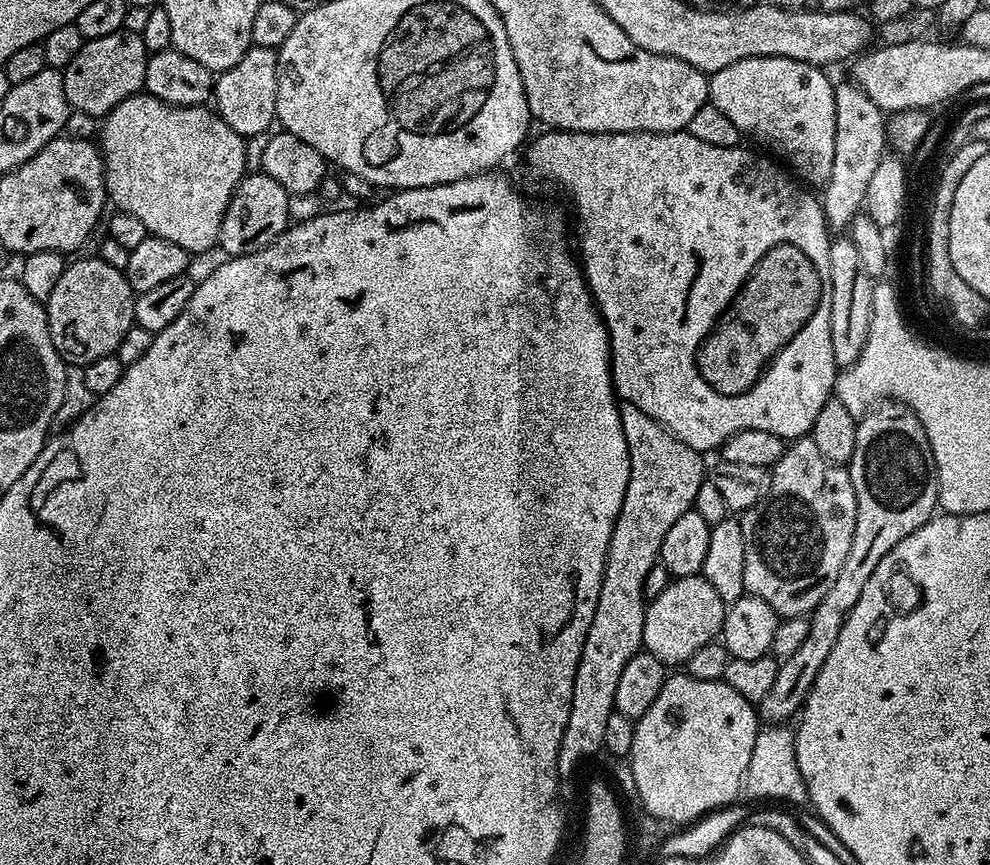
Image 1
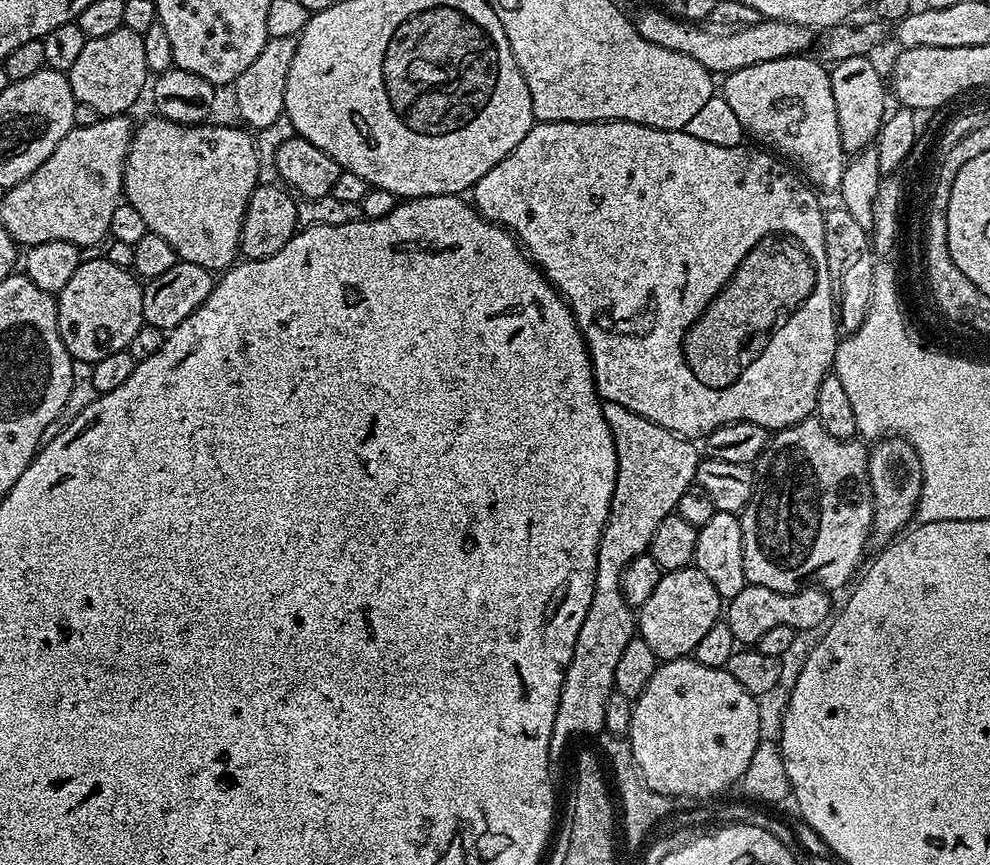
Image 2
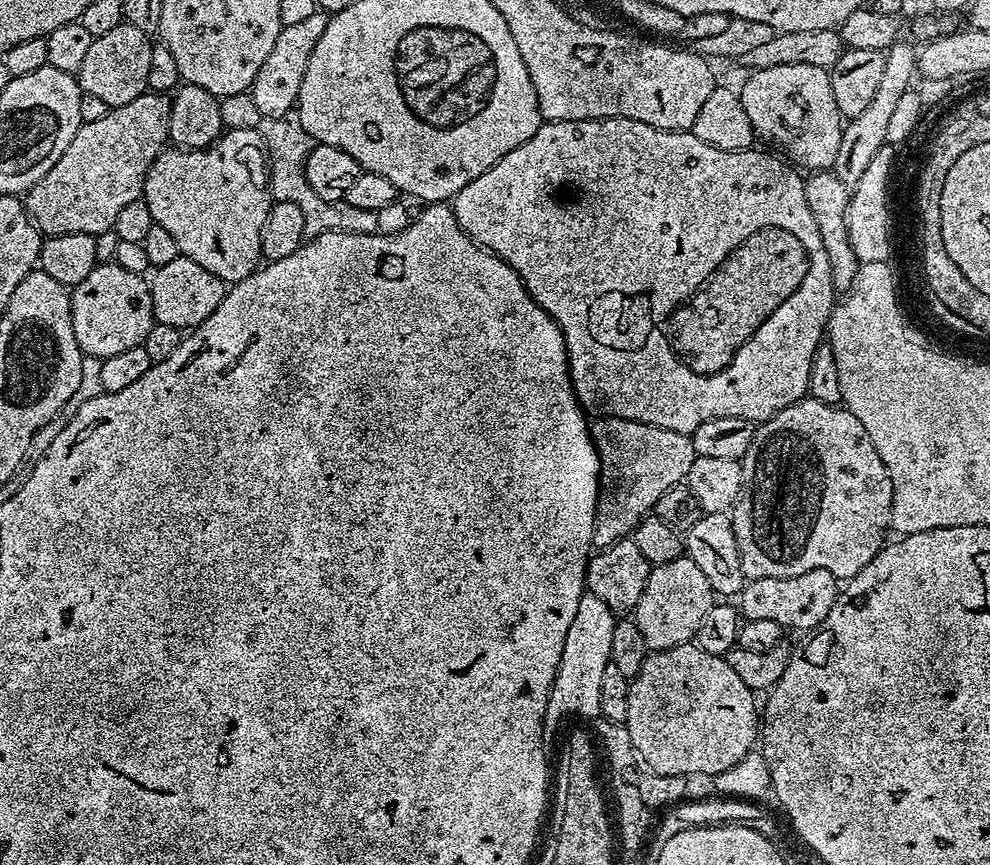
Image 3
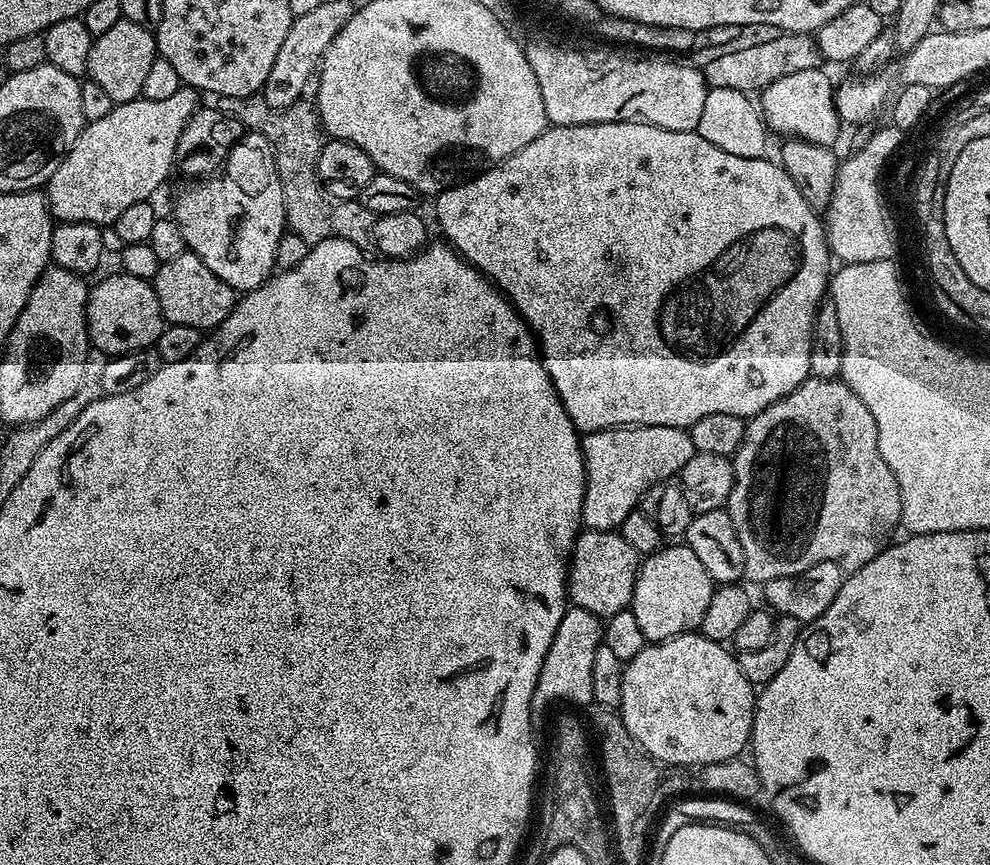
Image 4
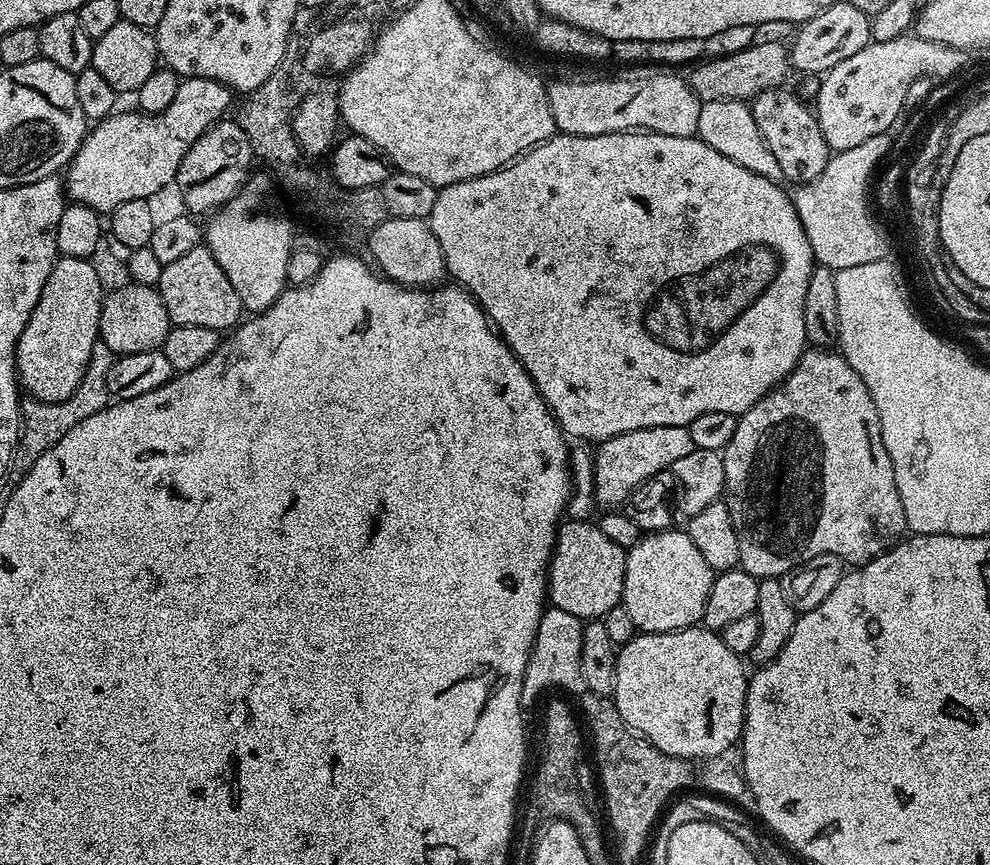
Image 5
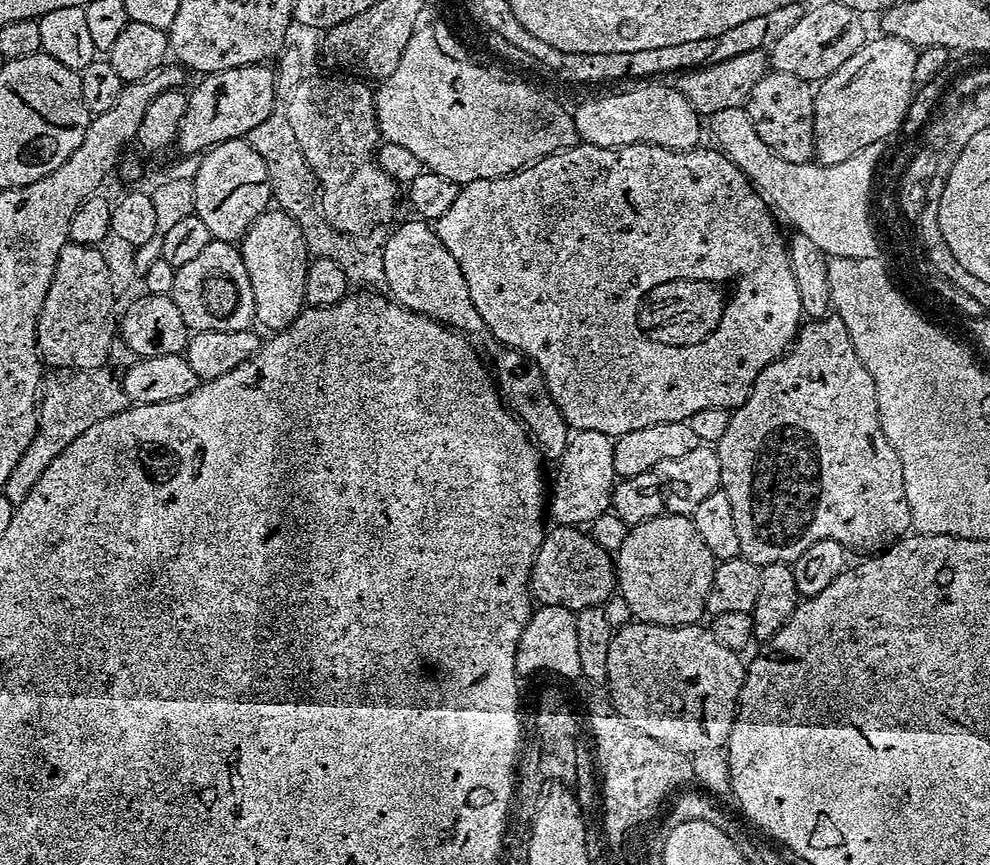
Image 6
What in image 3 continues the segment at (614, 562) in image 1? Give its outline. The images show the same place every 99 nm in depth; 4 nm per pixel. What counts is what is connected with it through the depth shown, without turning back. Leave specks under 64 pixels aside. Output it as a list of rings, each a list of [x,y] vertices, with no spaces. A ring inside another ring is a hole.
[[[601,416],[591,421],[590,431],[600,459],[600,493],[596,499],[592,543],[601,550],[618,543],[624,537],[631,537],[645,516],[655,509],[658,498],[662,498],[662,494],[666,494],[666,490],[670,490],[675,484],[683,484],[687,481],[690,466],[694,466],[697,454],[689,433],[666,430],[626,418]],[[586,594],[582,602],[578,602],[574,622],[566,634],[566,646],[562,646],[562,662],[558,662],[558,674],[546,702],[545,733],[552,734],[567,716],[581,716],[589,721],[600,716],[598,701],[602,674],[606,674],[606,666],[612,662],[610,646],[614,643],[617,619],[617,613],[612,612],[610,606],[596,596]]]

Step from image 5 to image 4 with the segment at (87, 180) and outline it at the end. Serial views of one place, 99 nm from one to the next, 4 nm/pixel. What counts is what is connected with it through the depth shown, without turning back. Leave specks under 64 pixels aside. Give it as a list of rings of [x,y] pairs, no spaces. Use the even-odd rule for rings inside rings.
[[[181,86],[173,96],[157,100],[137,98],[113,106],[110,114],[98,118],[98,122],[85,123],[46,185],[53,221],[112,226],[126,206],[149,201],[153,191],[174,172],[178,138],[196,113],[196,99],[196,89]]]

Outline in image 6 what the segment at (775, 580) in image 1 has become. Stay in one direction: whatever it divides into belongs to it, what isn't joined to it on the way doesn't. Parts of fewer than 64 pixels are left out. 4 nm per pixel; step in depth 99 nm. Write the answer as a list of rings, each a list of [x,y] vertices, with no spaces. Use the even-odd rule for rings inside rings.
[[[829,314],[829,315],[827,315],[827,316],[823,316],[823,317],[822,317],[822,318],[821,318],[821,319],[820,319],[820,320],[808,320],[808,321],[807,321],[807,322],[804,322],[804,323],[801,323],[801,325],[800,325],[800,327],[799,327],[799,329],[798,329],[798,331],[797,331],[797,333],[796,333],[796,336],[795,336],[795,337],[794,337],[794,338],[793,338],[793,339],[792,339],[792,343],[791,343],[791,345],[790,345],[790,347],[789,347],[789,349],[788,349],[788,351],[787,351],[787,352],[785,352],[785,353],[784,353],[784,355],[783,355],[783,356],[779,356],[779,358],[777,358],[777,360],[775,360],[775,361],[774,361],[774,362],[770,362],[770,366],[766,366],[766,367],[765,367],[765,368],[764,368],[764,369],[763,369],[763,370],[762,370],[762,374],[758,374],[758,378],[757,378],[757,379],[756,379],[756,381],[755,381],[755,382],[754,382],[754,386],[753,386],[753,387],[752,387],[752,389],[751,389],[751,390],[750,390],[750,394],[749,394],[749,395],[748,395],[748,397],[747,397],[747,398],[746,398],[746,402],[742,402],[742,403],[741,403],[741,404],[739,404],[739,406],[737,406],[737,407],[736,407],[736,408],[733,408],[733,409],[731,409],[731,414],[732,414],[732,417],[731,417],[731,418],[730,418],[730,422],[726,422],[726,430],[722,430],[722,438],[721,438],[721,439],[720,439],[720,440],[719,440],[719,442],[717,442],[717,444],[716,444],[716,445],[714,445],[714,447],[715,447],[715,450],[716,450],[716,453],[717,453],[717,454],[718,454],[718,466],[720,466],[720,467],[721,467],[721,468],[722,468],[722,478],[721,478],[721,479],[720,479],[720,487],[721,487],[721,489],[722,489],[722,491],[724,491],[724,493],[725,493],[725,494],[726,494],[726,498],[730,498],[730,511],[732,511],[732,512],[733,512],[733,514],[734,514],[734,531],[736,531],[736,533],[738,533],[738,546],[739,546],[739,547],[740,547],[740,555],[741,555],[741,556],[743,556],[743,557],[744,557],[744,559],[745,559],[745,560],[749,560],[749,562],[750,562],[750,563],[751,563],[751,564],[755,564],[755,565],[757,565],[757,566],[763,566],[763,565],[765,565],[765,564],[791,564],[791,563],[792,563],[792,561],[793,561],[793,560],[796,560],[796,559],[798,559],[798,558],[799,558],[799,557],[800,557],[800,556],[801,556],[801,555],[802,555],[802,554],[806,554],[806,550],[810,550],[810,546],[814,546],[814,542],[822,542],[822,541],[823,541],[823,540],[833,540],[833,541],[834,541],[834,542],[838,542],[838,543],[839,543],[839,544],[842,544],[842,545],[844,545],[844,547],[845,547],[845,549],[848,549],[848,550],[853,550],[853,549],[852,549],[852,548],[857,548],[857,550],[858,550],[858,551],[860,551],[860,552],[864,552],[864,553],[860,553],[860,554],[879,554],[879,553],[881,553],[881,552],[883,552],[883,551],[884,551],[884,549],[885,549],[885,548],[888,548],[888,547],[889,547],[889,546],[890,546],[890,545],[892,545],[892,544],[894,544],[894,543],[896,543],[896,541],[897,541],[897,540],[899,540],[899,539],[901,539],[901,538],[903,538],[903,537],[905,537],[905,536],[907,536],[907,535],[909,535],[909,532],[910,532],[910,529],[911,529],[911,528],[912,528],[912,519],[911,519],[911,518],[910,518],[910,506],[909,506],[909,505],[908,505],[908,503],[907,503],[907,502],[906,502],[906,490],[905,490],[905,489],[904,489],[904,483],[903,483],[903,482],[902,482],[902,462],[898,462],[898,454],[894,454],[894,446],[890,446],[890,442],[886,442],[886,434],[882,434],[882,426],[881,426],[881,425],[880,425],[880,419],[879,419],[879,418],[878,418],[878,394],[877,394],[877,393],[876,393],[876,391],[875,391],[875,390],[874,390],[874,378],[870,378],[870,370],[866,370],[866,366],[862,366],[862,362],[861,362],[861,361],[860,361],[860,359],[859,359],[859,358],[858,358],[858,354],[857,354],[857,353],[856,353],[856,351],[855,351],[855,350],[854,350],[854,342],[850,342],[850,334],[849,334],[849,333],[848,333],[848,331],[847,331],[847,330],[846,330],[846,326],[845,326],[845,325],[844,325],[844,324],[843,324],[843,323],[842,323],[842,321],[841,321],[841,320],[840,320],[840,317],[839,317],[839,316],[837,316],[837,315],[835,315],[835,314]]]

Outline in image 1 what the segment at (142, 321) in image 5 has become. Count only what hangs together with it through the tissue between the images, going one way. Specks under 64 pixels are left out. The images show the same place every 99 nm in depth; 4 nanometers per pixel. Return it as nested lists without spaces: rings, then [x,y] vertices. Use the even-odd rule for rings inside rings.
[[[99,258],[93,260],[76,260],[67,265],[54,285],[50,298],[46,301],[48,310],[48,325],[50,326],[50,338],[58,350],[58,354],[72,366],[83,366],[94,362],[94,358],[102,358],[115,354],[118,350],[118,342],[126,335],[136,323],[134,306],[137,293],[132,291],[130,282],[125,278],[121,269],[110,266]]]

